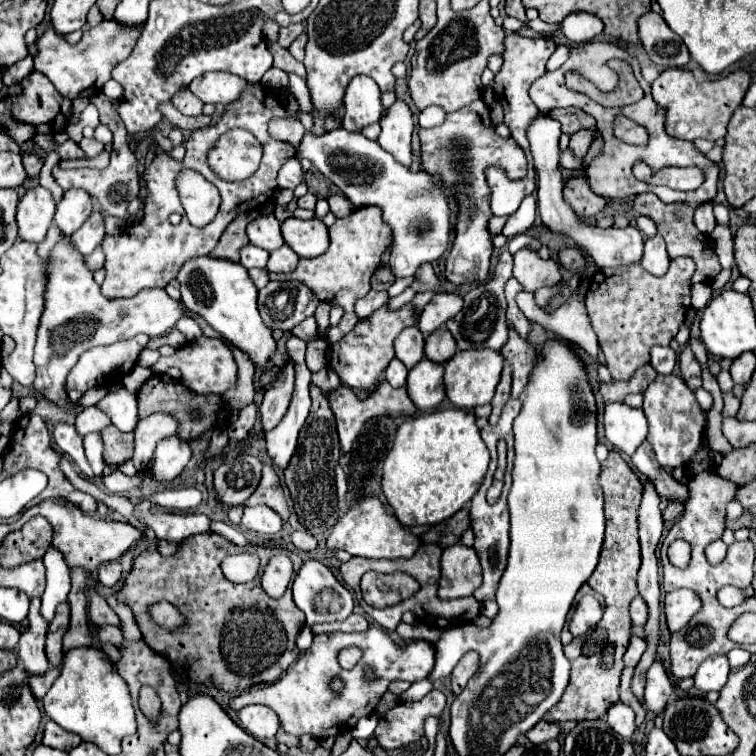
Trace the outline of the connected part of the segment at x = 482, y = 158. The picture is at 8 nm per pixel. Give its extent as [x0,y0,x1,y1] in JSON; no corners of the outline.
[419,100,527,284]

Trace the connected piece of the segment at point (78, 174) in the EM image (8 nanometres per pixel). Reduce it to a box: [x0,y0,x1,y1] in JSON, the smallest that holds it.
[53,92,139,218]

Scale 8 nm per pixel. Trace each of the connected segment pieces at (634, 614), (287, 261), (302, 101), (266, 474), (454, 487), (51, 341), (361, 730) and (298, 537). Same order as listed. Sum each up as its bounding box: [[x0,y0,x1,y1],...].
[[631,596,649,626],[267,246,299,272],[288,73,314,114],[245,464,289,522],[381,408,489,528],[33,238,185,416],[351,714,377,740],[291,530,315,550]]

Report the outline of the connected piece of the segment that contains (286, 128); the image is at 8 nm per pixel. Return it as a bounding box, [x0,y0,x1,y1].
[271,120,303,150]

